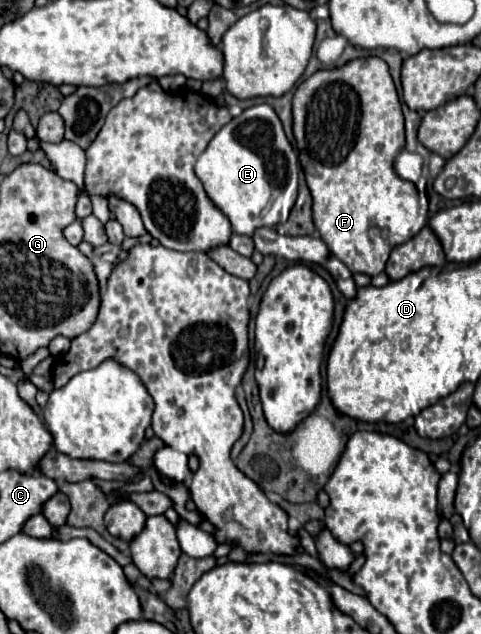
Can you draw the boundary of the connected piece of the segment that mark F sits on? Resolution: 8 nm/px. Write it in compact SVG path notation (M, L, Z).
M364 57L352 59L336 69L316 71L298 85L292 103L292 115L300 163L314 199L312 209L316 229L330 251L342 263L346 263L350 271L366 273L370 277L380 275L386 267L390 251L406 243L427 225L428 192L431 190L426 186L426 192L420 192L416 183L400 179L394 173L394 157L404 147L405 122L388 65L380 57Z

